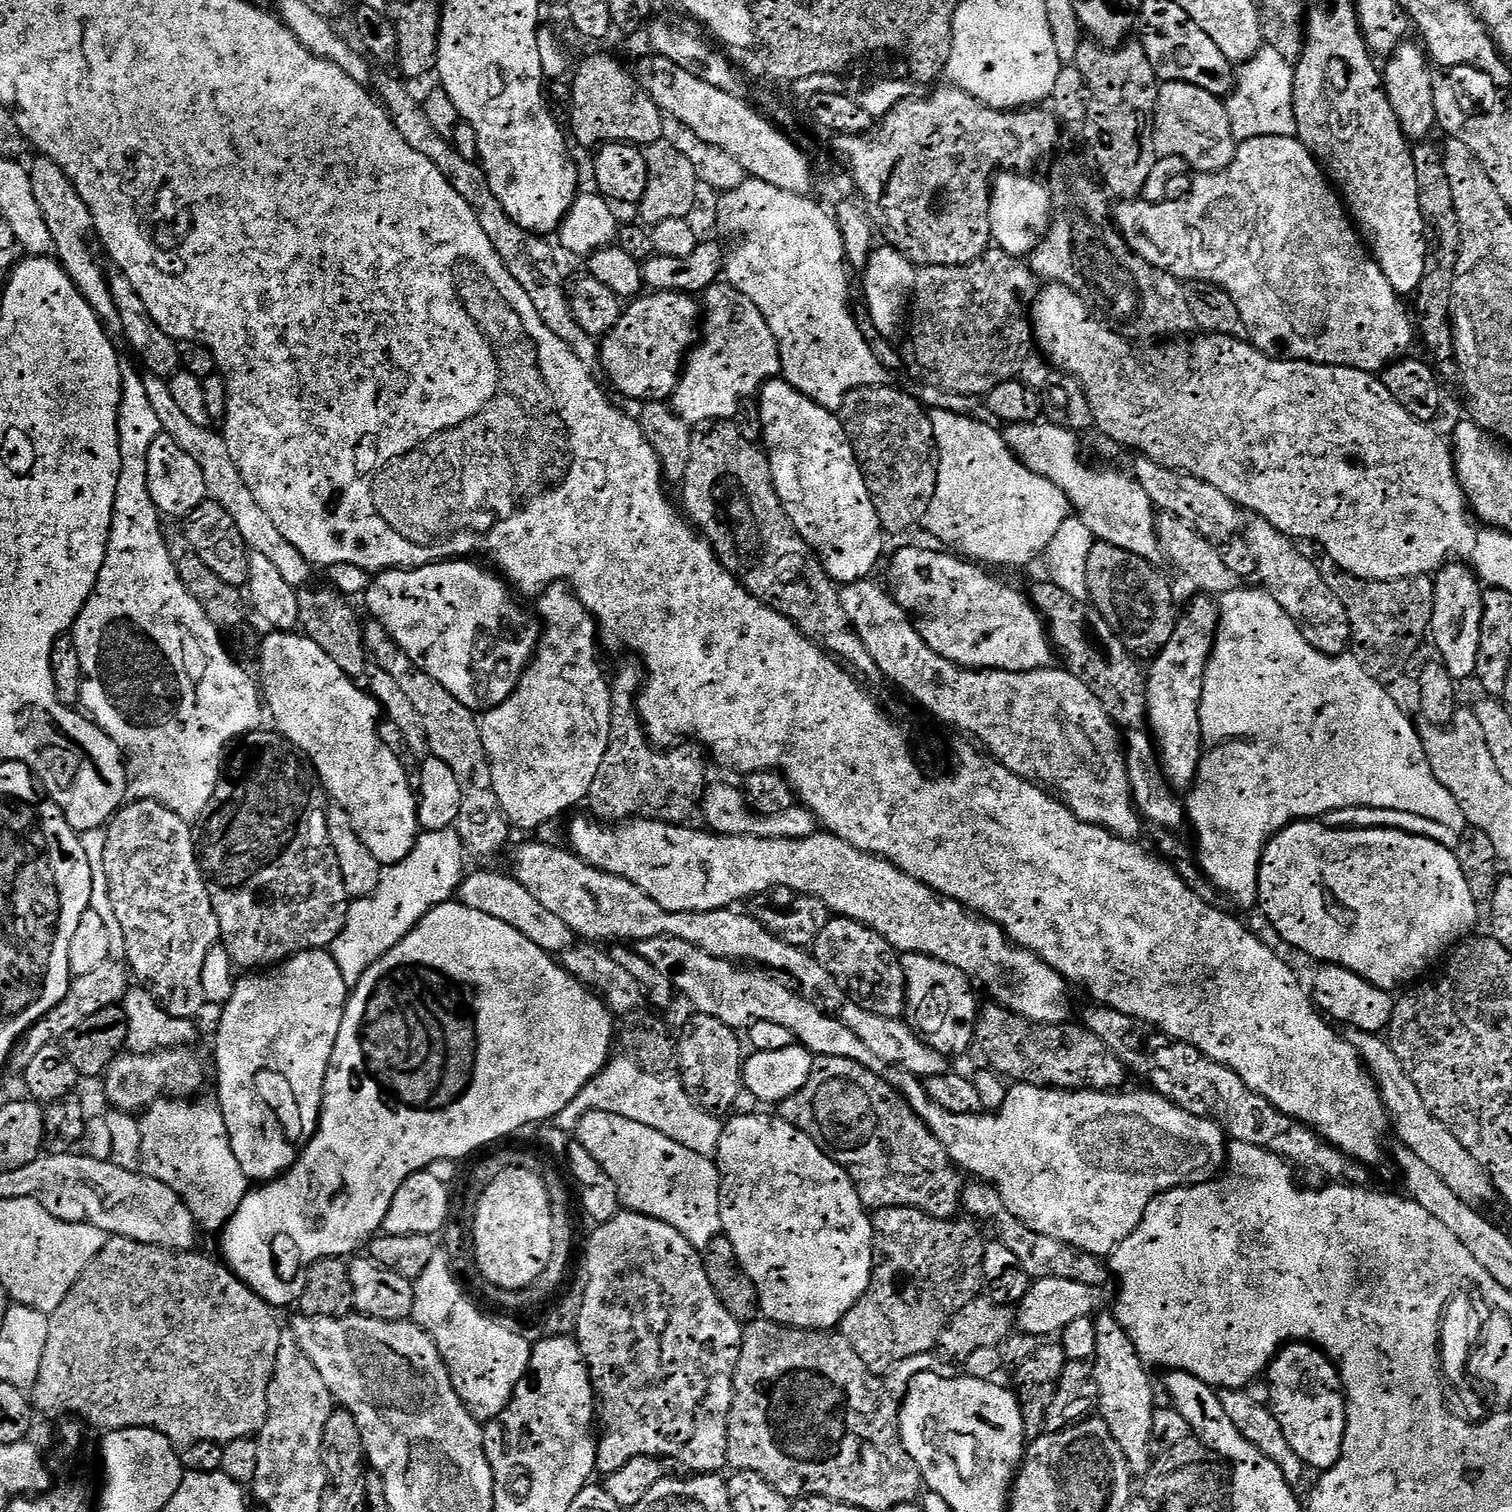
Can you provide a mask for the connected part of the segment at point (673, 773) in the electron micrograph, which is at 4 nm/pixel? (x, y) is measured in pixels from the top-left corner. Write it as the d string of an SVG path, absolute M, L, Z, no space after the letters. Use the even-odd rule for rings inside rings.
M620 707L615 709L608 752L598 766L598 774L594 774L594 782L590 782L587 811L600 822L659 820L664 816L667 823L685 823L690 806L688 798L695 792L695 786L703 785L703 751L688 748L686 744L669 749L653 747L637 717L629 709L628 712ZM620 776L632 776L632 780L620 781Z

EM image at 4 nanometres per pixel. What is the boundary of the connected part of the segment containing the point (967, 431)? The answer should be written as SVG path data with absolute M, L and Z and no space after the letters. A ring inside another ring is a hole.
M942 408L942 410L931 410L927 413L926 419L929 423L929 429L932 434L932 442L934 447L934 459L936 461L936 484L934 496L931 498L930 506L927 507L927 512L922 521L923 527L926 526L927 530L949 551L952 551L959 557L968 559L972 562L980 564L998 564L1000 566L1024 566L1030 563L1040 552L1047 551L1049 545L1052 544L1053 538L1057 536L1057 531L1063 527L1063 523L1068 518L1068 503L1067 497L1060 488L1054 487L1046 479L1035 475L1027 467L1025 467L1011 451L1007 448L1004 441L1003 433L996 429L991 423L982 421L976 422L967 417L963 413L953 412L952 409Z

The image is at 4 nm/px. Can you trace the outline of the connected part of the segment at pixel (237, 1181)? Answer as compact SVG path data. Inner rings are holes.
M161 1098L155 1104L148 1105L139 1117L142 1168L153 1181L165 1184L181 1197L201 1229L220 1230L234 1214L245 1194L250 1191L250 1181L244 1175L242 1166L238 1166L238 1158L234 1158L234 1150L228 1137L224 1116L220 1113L219 1103L187 1103L190 1102L184 1098Z

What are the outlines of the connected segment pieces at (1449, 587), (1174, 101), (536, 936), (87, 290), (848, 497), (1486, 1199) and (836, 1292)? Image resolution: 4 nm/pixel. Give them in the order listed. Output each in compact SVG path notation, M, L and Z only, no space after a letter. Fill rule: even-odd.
M1446 566L1435 575L1434 579L1436 584L1432 586L1430 638L1440 645L1444 652L1440 658L1449 676L1456 682L1471 679L1476 672L1480 644L1483 614L1481 585L1468 568L1458 571L1452 569L1452 566Z
M1175 81L1161 83L1156 94L1154 128L1155 124L1164 145L1170 145L1174 138L1178 139L1175 148L1183 150L1197 173L1219 172L1232 161L1234 144L1225 103L1202 87Z
M469 871L459 885L458 900L470 910L488 914L490 918L496 918L498 922L504 922L506 926L518 930L518 934L530 938L530 942L534 942L543 952L561 954L577 943L578 937L571 928L557 915L550 914L529 890L511 875L499 876L496 872Z
M36 158L36 161L30 164L30 173L34 198L41 208L50 234L53 235L54 252L60 261L60 267L75 282L77 290L84 295L84 300L95 310L101 321L119 321L120 307L112 293L110 275L108 276L103 262L100 261L102 245L96 235L96 223L91 210L76 193L76 188L66 178L63 170L53 160Z
M783 378L771 379L764 384L759 390L758 400L760 424L764 427L763 447L772 471L772 484L796 534L803 538L818 557L824 571L837 585L869 579L880 560L882 529L874 502L866 490L864 475L856 463L856 455L852 453L851 444L846 442L839 415L814 403L809 396L803 396Z
M1353 1031L1351 1035L1352 1047L1358 1050L1368 1075L1380 1089L1380 1100L1394 1125L1394 1132L1396 1128L1396 1136L1402 1142L1400 1144L1426 1162L1462 1202L1482 1206L1480 1204L1492 1204L1498 1200L1497 1190L1484 1167L1467 1152L1462 1142L1458 1142L1458 1138L1454 1138L1454 1134L1450 1134L1450 1130L1446 1130L1446 1126L1442 1126L1442 1122L1432 1117L1430 1110L1426 1110L1414 1082L1410 1082L1402 1062L1394 1054L1387 1039L1374 1032Z
M779 1114L773 1116L736 1116L732 1121L723 1125L720 1133L720 1147L718 1149L718 1167L722 1177L720 1186L720 1223L723 1235L728 1236L736 1251L739 1267L744 1267L743 1275L756 1287L759 1300L759 1311L775 1324L782 1324L785 1328L811 1328L813 1330L832 1330L843 1321L849 1312L863 1296L868 1293L872 1284L874 1271L874 1231L873 1217L869 1209L860 1201L858 1190L850 1186L839 1168L832 1167L828 1160L816 1152L808 1140L792 1130L790 1122Z

